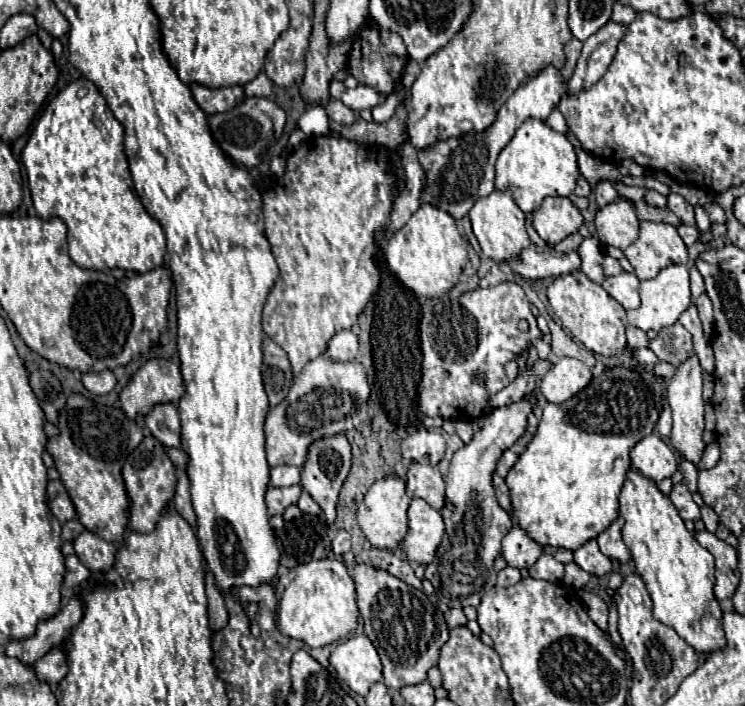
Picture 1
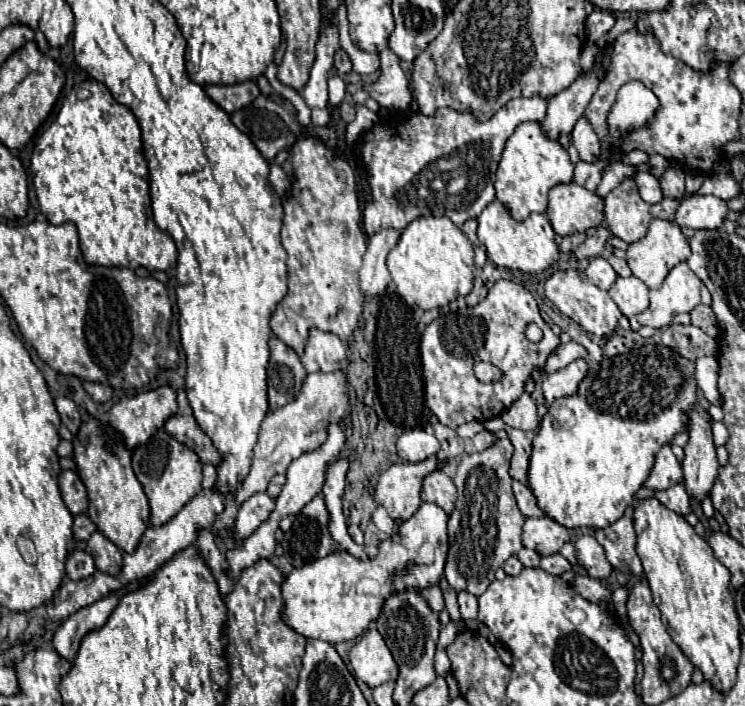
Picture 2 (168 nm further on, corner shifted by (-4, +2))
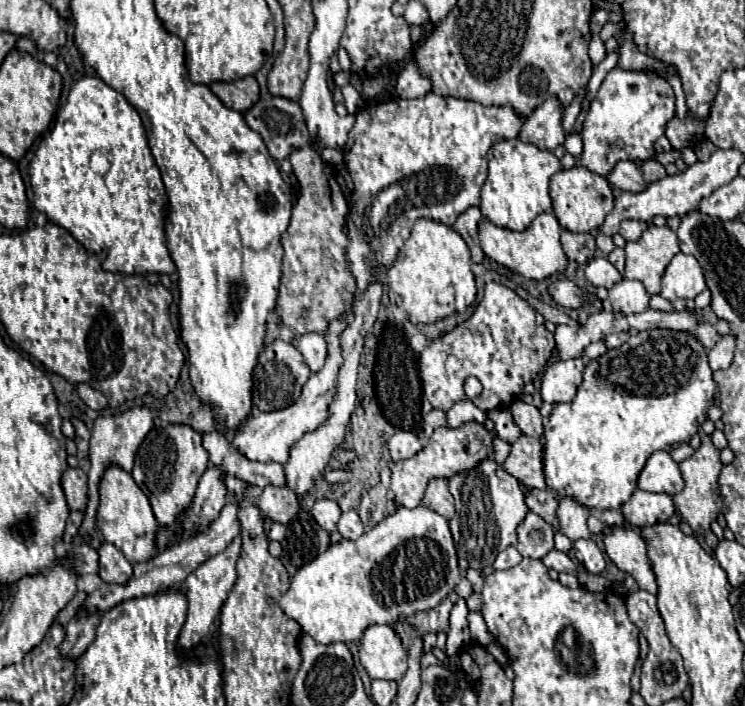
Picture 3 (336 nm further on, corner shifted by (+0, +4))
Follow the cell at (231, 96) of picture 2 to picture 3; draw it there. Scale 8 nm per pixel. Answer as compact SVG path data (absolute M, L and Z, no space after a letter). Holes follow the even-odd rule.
M243 77L231 83L213 83L211 91L231 109L249 111L259 101L259 85L255 77Z

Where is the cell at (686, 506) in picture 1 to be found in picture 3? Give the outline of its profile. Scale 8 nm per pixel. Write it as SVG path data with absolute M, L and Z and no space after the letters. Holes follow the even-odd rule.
M637 489L631 499L621 505L619 511L627 525L633 525L633 529L641 529L665 521L675 513L675 507L669 495L657 495Z

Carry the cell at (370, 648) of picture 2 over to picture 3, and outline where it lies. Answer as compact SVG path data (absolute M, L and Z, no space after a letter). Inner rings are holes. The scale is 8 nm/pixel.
M371 625L359 643L359 659L371 679L399 681L407 671L407 649L391 625Z

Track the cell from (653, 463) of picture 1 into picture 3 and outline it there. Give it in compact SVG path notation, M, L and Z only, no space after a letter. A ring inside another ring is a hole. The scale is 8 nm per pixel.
M657 451L641 469L637 485L643 491L667 493L673 497L683 489L683 477L679 465L671 459L671 455L667 451Z

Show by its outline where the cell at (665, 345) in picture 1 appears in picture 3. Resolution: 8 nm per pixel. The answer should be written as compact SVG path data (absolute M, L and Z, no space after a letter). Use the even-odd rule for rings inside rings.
M701 323L693 333L697 335L697 339L699 339L707 349L715 347L715 343L721 339L721 335L717 333L717 329L715 329L711 323Z

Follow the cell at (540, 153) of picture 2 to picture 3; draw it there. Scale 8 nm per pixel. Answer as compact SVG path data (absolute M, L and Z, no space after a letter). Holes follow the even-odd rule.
M519 137L497 143L489 151L489 171L481 187L481 213L497 227L511 231L527 229L541 213L551 211L549 181L561 169L559 159L551 151L541 151L531 143L523 143Z

